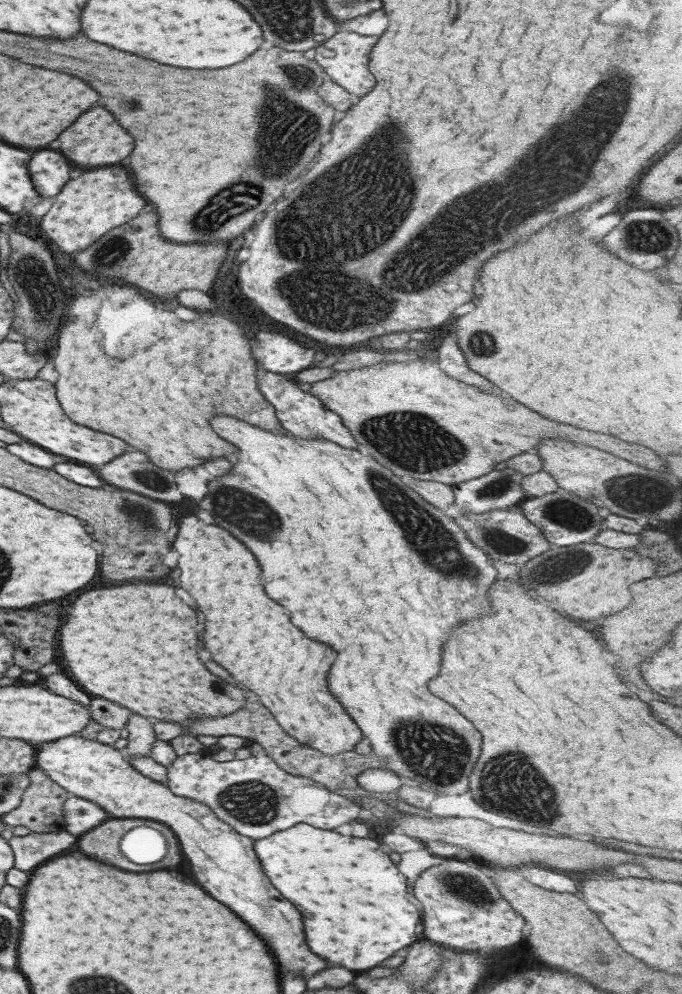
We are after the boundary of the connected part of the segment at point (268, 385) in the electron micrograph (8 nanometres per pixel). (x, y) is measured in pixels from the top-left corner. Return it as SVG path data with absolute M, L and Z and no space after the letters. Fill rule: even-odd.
M259 369L258 372L259 389L266 397L266 400L275 408L275 415L281 427L287 432L300 438L325 438L330 442L340 444L344 448L358 450L352 434L346 430L342 419L331 410L328 410L323 402L312 393L302 391L288 375L276 374L267 370Z

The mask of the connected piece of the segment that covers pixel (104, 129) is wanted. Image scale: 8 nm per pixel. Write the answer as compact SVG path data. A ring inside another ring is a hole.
M92 108L80 116L74 126L64 130L58 136L60 142L60 152L72 160L76 166L106 166L106 164L116 164L124 160L132 150L134 150L134 138L118 126L118 122L112 118L112 114L104 108Z

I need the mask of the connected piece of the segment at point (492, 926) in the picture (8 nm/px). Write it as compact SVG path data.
M465 857L446 859L421 872L414 884L414 896L422 904L424 934L432 942L460 950L494 950L522 940L524 918L500 896L480 866L471 864Z

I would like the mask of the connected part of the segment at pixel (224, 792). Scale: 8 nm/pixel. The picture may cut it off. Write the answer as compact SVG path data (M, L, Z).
M200 753L177 756L166 766L166 786L179 797L191 798L211 808L218 818L238 834L260 840L298 822L332 830L357 820L361 807L338 792L330 791L310 778L288 774L270 754L218 762Z

